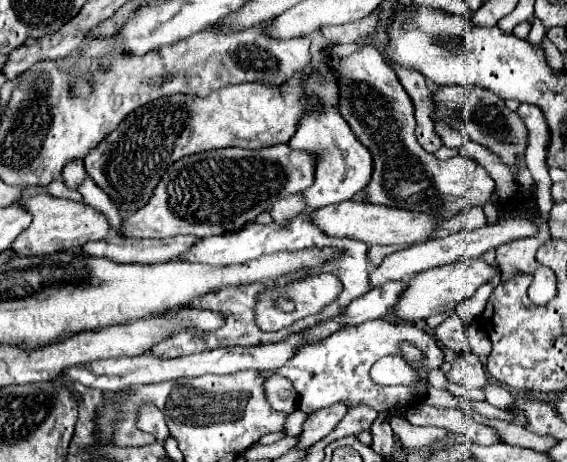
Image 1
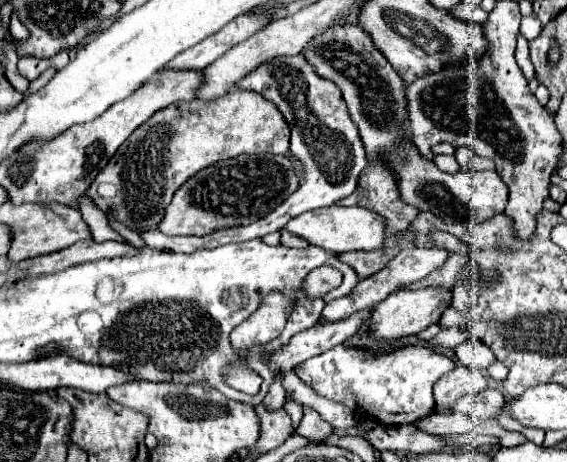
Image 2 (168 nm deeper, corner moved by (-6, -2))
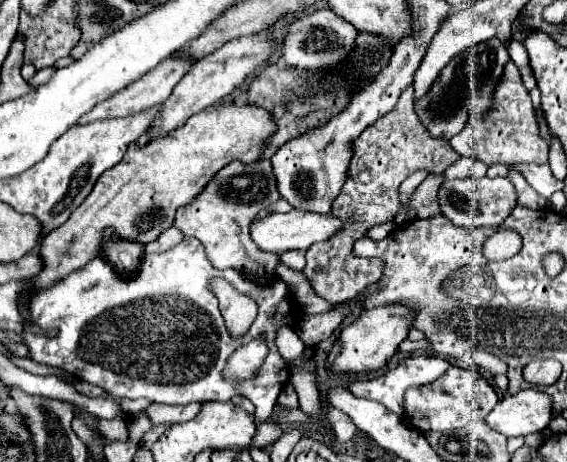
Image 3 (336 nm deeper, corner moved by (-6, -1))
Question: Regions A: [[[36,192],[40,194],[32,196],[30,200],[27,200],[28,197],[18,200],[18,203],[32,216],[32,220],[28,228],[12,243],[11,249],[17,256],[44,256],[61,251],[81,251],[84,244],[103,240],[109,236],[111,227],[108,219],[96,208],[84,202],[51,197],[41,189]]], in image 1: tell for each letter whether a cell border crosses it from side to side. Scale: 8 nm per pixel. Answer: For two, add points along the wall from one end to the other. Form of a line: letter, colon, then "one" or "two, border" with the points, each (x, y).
A: one

